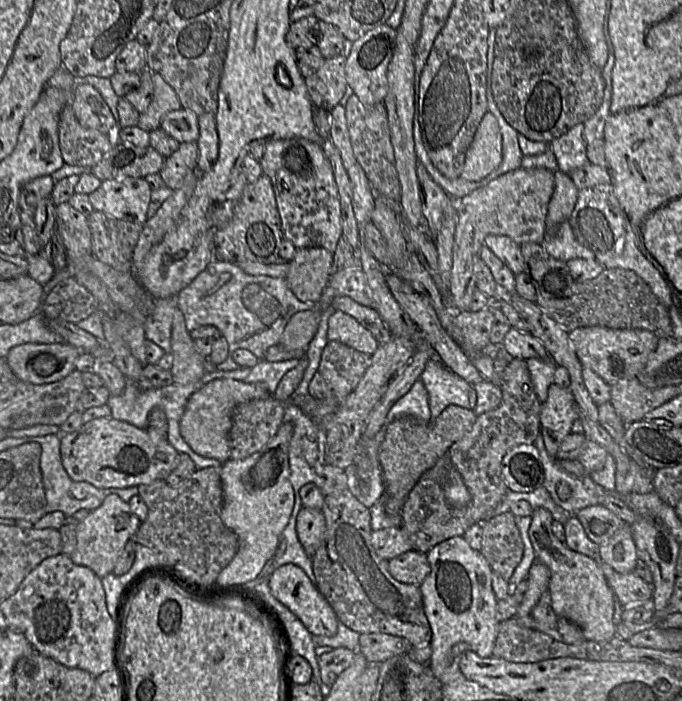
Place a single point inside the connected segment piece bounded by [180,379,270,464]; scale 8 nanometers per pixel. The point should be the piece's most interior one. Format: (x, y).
(205, 425)

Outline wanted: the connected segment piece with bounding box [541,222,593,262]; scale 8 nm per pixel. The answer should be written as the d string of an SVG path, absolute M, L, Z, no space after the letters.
M568 222L559 225L555 232L548 232L541 246L552 257L567 262L571 259L593 259L591 251L574 237Z

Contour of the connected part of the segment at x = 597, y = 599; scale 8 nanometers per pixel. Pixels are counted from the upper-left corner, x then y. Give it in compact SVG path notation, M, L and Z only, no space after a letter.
M535 508L531 515L529 538L536 558L550 570L548 591L554 612L577 625L587 641L604 642L617 634L614 620L615 601L618 600L609 586L600 566L590 557L571 550L552 531L552 514L545 508Z

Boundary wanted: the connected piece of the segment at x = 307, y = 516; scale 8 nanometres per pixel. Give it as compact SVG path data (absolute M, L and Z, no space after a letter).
M302 507L296 517L296 532L306 554L311 558L319 548L326 530L320 510Z

